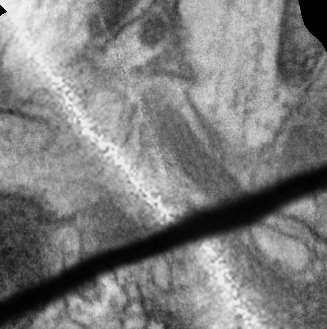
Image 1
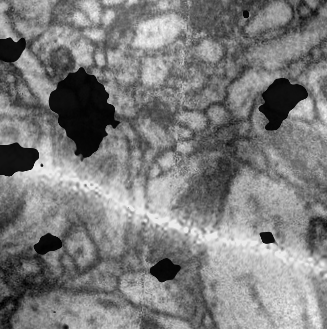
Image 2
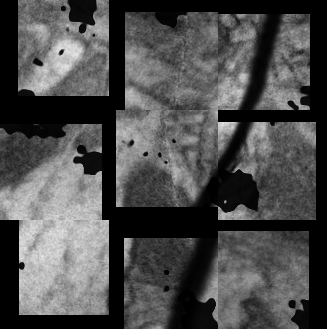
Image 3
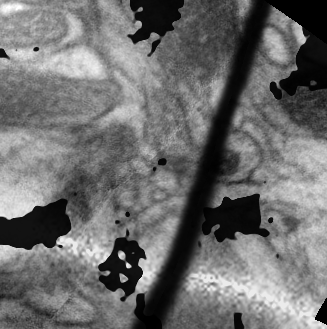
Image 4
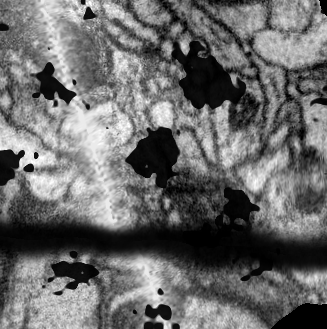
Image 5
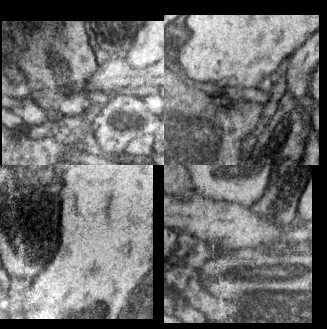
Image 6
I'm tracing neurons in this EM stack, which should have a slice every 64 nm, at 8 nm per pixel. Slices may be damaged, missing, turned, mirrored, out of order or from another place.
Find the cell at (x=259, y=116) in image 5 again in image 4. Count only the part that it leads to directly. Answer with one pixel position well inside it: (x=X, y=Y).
(x=231, y=157)

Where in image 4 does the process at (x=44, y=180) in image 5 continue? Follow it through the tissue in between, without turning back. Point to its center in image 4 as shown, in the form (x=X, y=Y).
(x=85, y=64)

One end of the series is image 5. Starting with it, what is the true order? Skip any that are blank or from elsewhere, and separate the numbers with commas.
5, 1, 2, 4, 3, 6

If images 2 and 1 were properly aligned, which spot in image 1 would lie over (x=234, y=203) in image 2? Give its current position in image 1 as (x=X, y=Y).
(x=224, y=143)

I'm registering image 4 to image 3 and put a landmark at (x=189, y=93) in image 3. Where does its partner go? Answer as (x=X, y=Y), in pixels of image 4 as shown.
(x=180, y=145)

